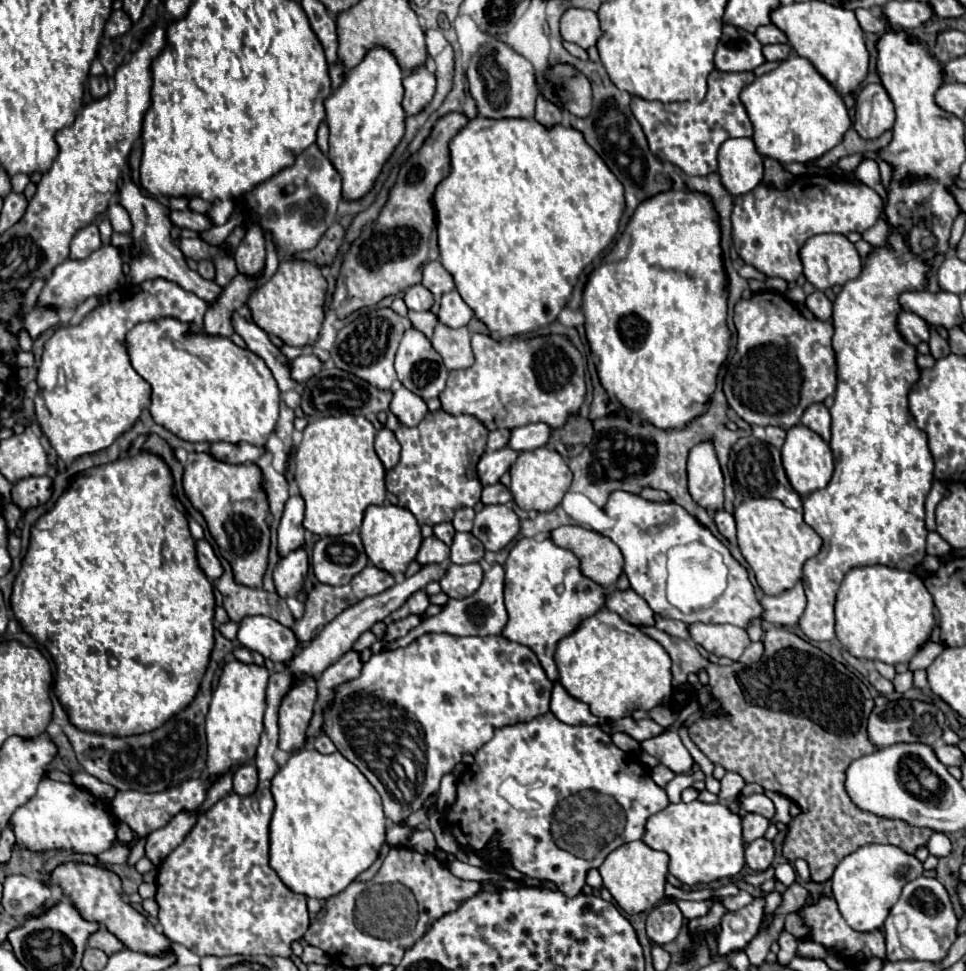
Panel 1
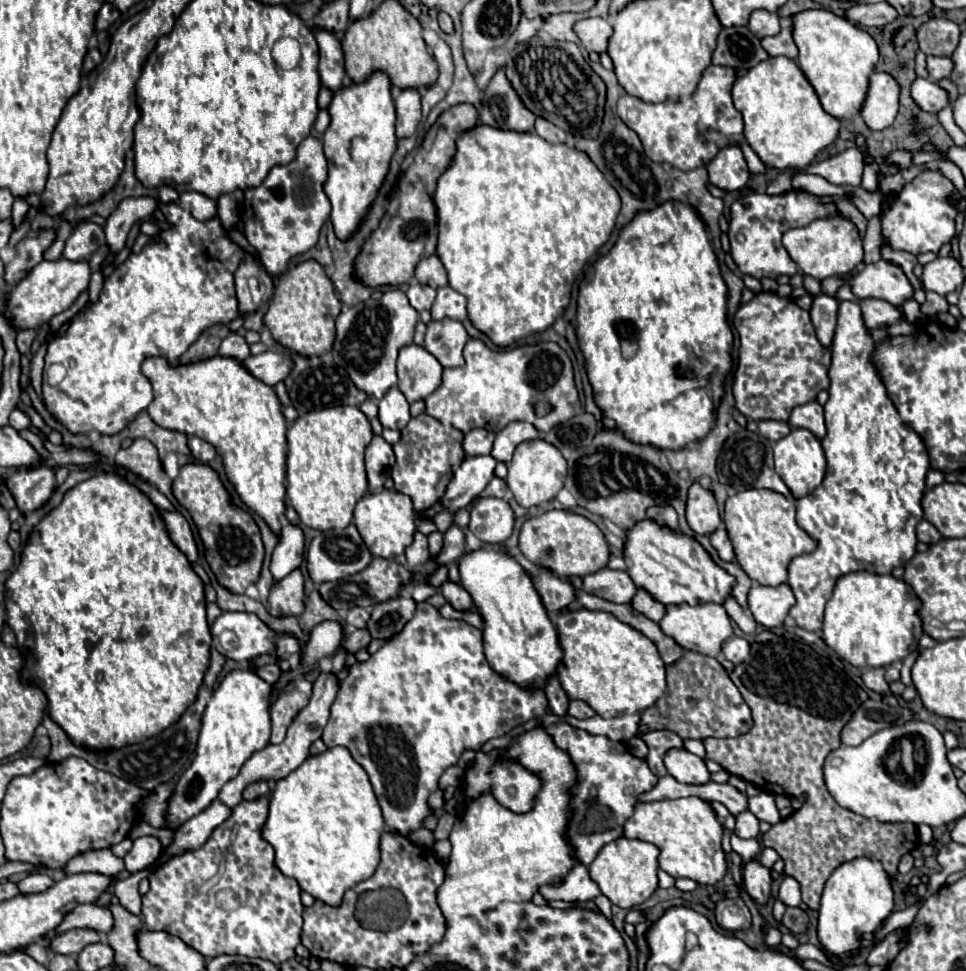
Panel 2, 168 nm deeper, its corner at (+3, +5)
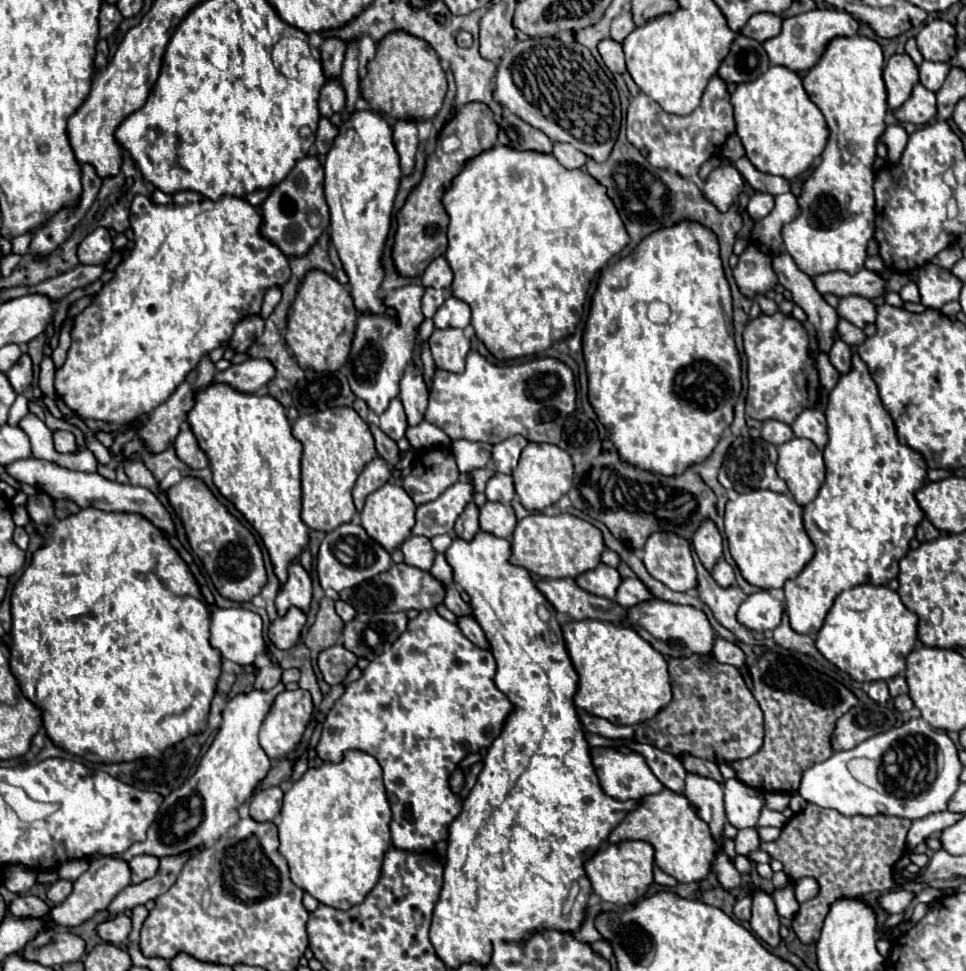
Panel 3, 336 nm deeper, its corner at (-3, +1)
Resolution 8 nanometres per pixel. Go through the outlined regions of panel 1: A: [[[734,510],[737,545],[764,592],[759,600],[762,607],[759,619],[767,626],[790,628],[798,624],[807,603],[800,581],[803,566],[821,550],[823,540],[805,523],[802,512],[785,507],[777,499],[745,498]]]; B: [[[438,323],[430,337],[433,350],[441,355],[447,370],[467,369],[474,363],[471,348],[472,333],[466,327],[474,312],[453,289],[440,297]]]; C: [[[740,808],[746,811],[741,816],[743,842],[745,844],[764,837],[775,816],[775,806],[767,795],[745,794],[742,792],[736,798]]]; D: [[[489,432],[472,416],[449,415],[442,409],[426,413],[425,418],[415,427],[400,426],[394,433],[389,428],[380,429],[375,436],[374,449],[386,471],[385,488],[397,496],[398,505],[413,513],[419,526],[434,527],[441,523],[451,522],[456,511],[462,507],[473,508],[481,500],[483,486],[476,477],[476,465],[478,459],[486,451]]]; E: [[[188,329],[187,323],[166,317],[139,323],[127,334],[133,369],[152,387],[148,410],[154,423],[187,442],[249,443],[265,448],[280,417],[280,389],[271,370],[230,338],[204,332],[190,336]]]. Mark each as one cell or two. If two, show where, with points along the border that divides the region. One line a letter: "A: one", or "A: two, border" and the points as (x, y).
A: two, border (799, 581), (779, 594), (764, 594)
B: two, border (438, 322), (440, 321), (446, 326), (453, 328), (465, 326)
C: two, border (746, 812), (761, 814), (771, 821)
D: two, border (394, 433), (399, 446), (399, 459), (386, 472)
E: one

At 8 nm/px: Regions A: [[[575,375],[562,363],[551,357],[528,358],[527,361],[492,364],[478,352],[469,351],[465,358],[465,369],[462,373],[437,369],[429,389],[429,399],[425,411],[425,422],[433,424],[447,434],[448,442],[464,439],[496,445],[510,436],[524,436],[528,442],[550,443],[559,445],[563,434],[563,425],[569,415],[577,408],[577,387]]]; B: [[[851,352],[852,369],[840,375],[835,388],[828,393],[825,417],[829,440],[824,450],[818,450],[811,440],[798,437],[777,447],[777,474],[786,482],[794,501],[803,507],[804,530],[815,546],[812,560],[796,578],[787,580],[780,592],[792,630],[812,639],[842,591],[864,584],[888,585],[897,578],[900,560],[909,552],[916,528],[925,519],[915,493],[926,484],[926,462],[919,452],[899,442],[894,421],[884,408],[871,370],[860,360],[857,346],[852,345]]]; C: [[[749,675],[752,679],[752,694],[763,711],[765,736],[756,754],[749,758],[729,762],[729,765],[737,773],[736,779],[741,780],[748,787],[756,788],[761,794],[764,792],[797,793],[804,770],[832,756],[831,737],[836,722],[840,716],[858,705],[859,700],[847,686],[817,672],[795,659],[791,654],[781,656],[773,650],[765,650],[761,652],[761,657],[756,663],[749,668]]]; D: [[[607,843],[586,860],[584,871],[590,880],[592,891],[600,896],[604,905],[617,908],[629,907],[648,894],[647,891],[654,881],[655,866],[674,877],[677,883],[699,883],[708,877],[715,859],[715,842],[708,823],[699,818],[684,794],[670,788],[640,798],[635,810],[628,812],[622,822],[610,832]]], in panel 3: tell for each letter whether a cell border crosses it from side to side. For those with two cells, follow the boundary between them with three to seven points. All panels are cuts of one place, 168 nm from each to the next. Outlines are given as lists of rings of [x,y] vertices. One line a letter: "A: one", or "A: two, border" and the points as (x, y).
A: one
B: two, border (823, 451), (823, 481), (813, 500), (802, 506)
C: one
D: two, border (608, 844), (623, 840), (647, 841), (653, 848), (653, 862), (655, 865)

